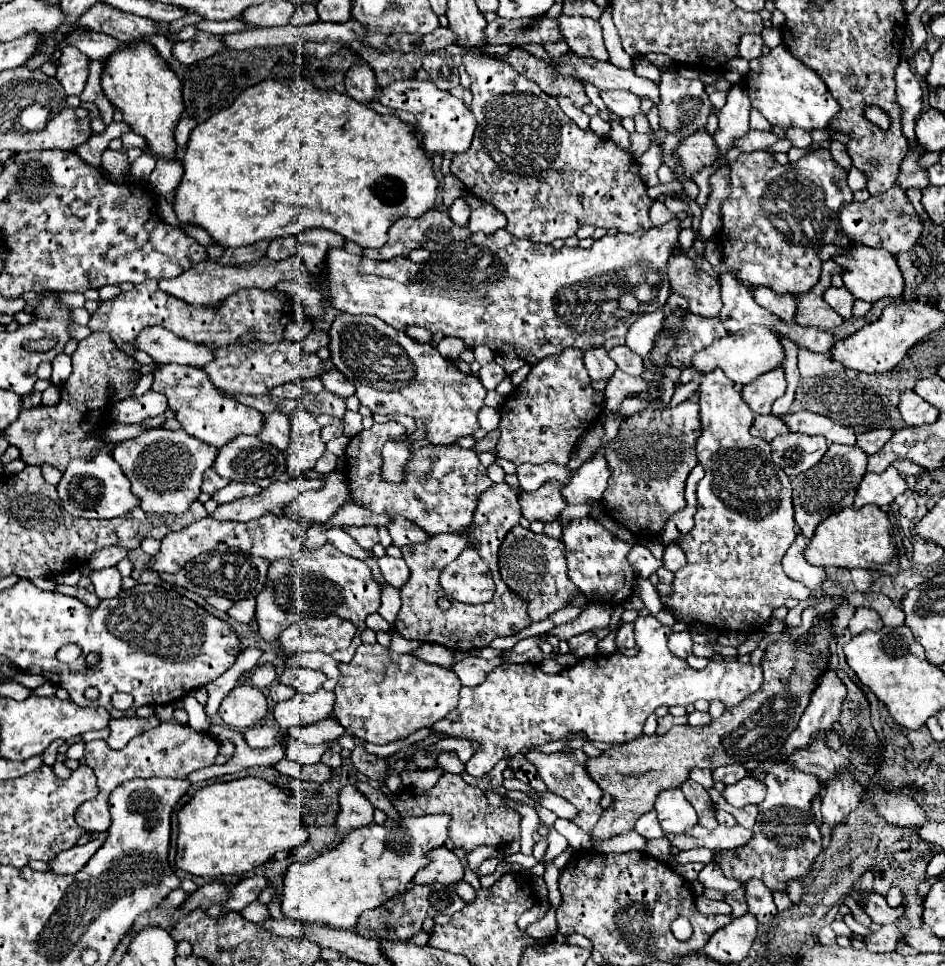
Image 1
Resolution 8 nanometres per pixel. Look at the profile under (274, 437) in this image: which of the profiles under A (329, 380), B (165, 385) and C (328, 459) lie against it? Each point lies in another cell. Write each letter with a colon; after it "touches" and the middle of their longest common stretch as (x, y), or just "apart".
A: apart
B: touches (261, 425)
C: apart

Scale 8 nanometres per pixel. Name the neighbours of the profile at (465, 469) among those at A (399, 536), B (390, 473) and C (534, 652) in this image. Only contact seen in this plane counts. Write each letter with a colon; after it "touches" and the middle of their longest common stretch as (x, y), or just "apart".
A: touches (413, 522)
B: touches (382, 462)
C: apart

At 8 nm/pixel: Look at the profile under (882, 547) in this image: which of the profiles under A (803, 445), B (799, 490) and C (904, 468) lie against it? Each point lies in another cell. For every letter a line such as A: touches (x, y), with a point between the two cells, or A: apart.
A: apart
B: touches (826, 518)
C: apart

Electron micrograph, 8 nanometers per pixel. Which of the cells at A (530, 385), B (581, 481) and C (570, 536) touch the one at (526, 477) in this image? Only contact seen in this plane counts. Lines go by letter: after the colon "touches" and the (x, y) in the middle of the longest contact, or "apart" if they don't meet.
A: touches (541, 463)
B: touches (569, 479)
C: apart

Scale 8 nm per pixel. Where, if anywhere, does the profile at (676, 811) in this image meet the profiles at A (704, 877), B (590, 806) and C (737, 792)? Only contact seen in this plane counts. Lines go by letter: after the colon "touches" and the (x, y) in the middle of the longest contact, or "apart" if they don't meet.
A: apart
B: apart
C: apart

